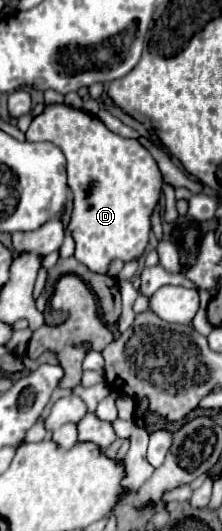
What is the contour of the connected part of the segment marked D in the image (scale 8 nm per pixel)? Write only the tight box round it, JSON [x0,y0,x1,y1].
[26,105,162,273]

